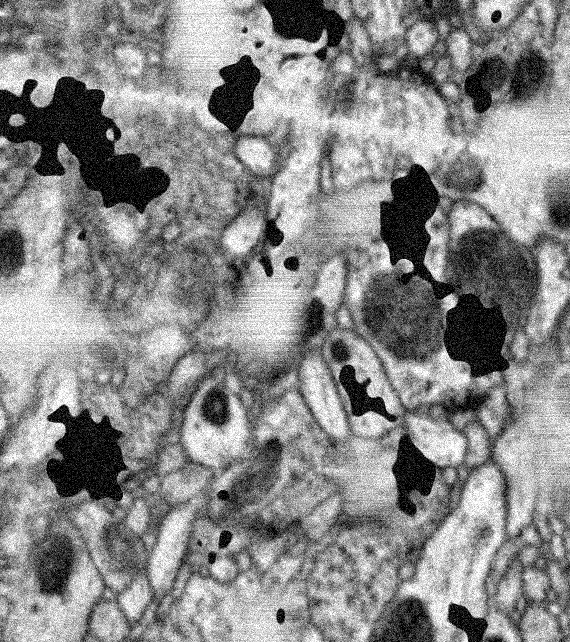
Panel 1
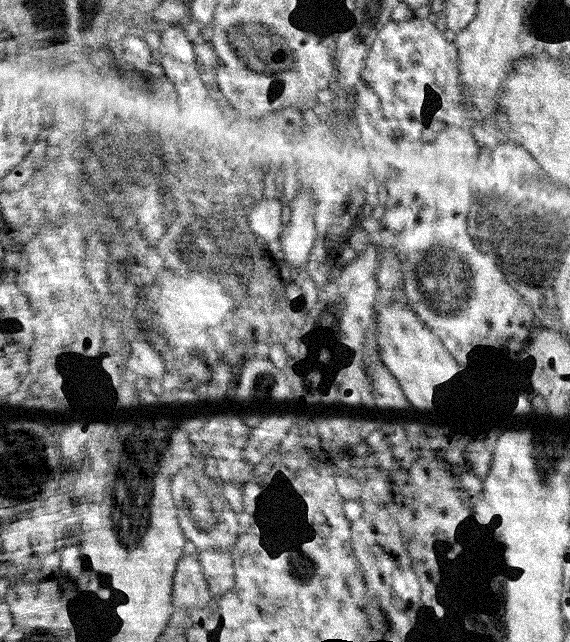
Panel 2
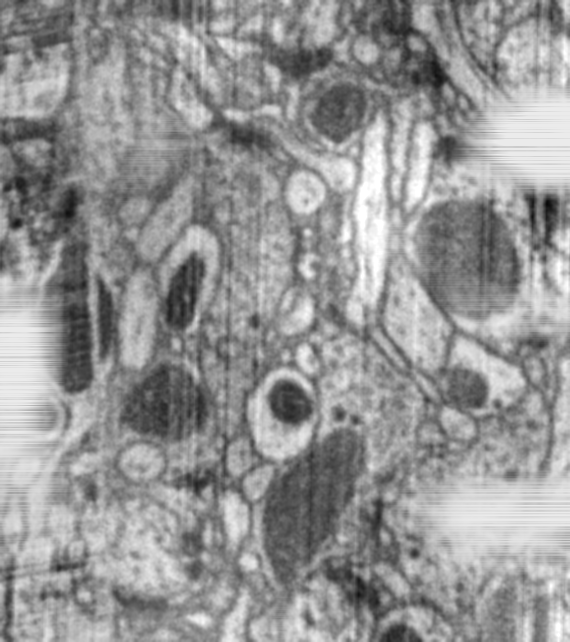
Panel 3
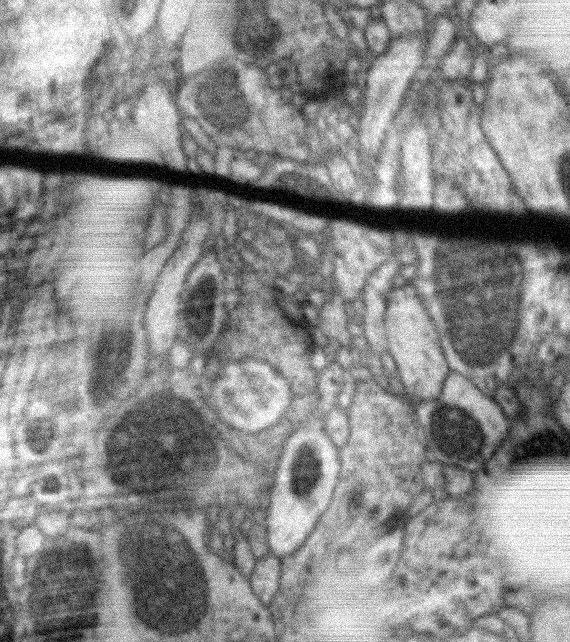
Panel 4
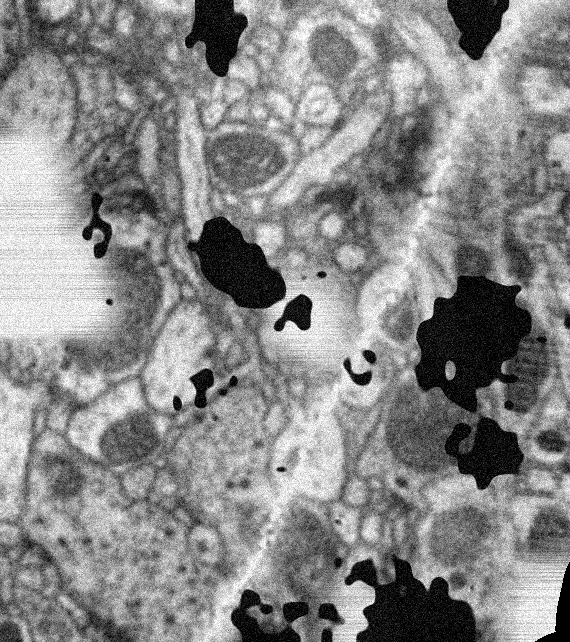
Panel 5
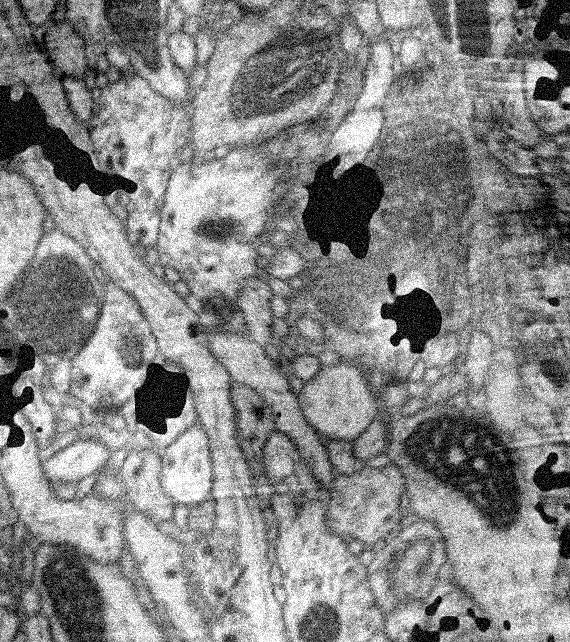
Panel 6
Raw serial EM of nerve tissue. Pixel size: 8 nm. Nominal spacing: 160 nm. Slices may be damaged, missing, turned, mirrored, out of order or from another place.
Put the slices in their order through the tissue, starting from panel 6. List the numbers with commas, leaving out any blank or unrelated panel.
6, 2, 1, 3, 5, 4

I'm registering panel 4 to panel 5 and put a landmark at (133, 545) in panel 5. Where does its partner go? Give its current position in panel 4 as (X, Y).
(468, 543)

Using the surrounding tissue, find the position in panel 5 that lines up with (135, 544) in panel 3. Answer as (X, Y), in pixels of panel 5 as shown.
(469, 569)

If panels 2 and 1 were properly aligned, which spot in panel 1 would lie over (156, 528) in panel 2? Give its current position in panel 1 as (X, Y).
(75, 569)

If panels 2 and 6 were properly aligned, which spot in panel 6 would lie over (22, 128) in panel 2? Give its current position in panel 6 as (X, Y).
(499, 115)

